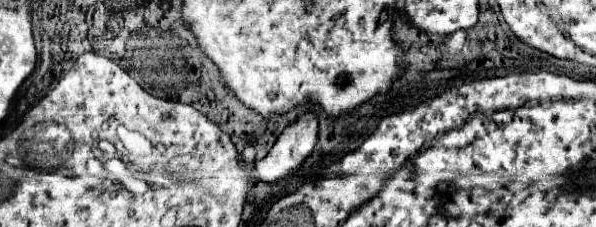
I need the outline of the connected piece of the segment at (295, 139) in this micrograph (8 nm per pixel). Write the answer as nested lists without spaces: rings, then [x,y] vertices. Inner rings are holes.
[[[314,111],[302,113],[292,125],[288,125],[268,155],[254,163],[254,175],[260,181],[274,183],[296,171],[300,163],[312,153],[318,141],[318,115]]]

